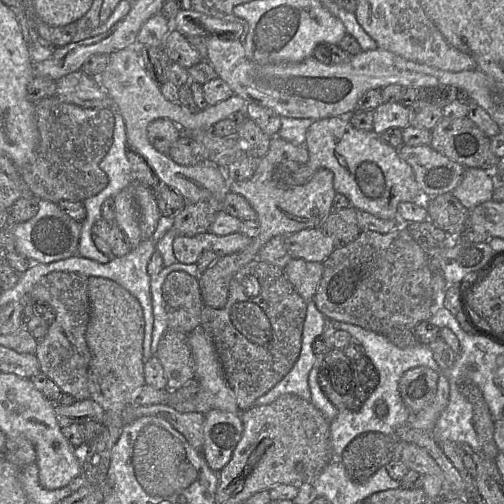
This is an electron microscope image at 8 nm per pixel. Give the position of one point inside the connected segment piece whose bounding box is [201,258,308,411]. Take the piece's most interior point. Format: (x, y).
(258, 339)

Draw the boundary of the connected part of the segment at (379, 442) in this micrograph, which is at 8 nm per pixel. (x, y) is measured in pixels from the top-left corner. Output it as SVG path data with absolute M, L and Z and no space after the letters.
M365 432L345 447L339 459L352 480L364 482L394 459L397 444L394 435Z

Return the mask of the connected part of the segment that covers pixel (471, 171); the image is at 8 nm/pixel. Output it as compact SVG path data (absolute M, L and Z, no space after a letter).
M466 168L452 194L468 210L493 198L495 178L490 171L481 168Z

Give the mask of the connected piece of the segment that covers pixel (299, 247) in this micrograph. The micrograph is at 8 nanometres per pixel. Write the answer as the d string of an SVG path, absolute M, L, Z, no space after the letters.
M320 227L303 229L286 236L285 247L291 258L322 263L336 248Z

